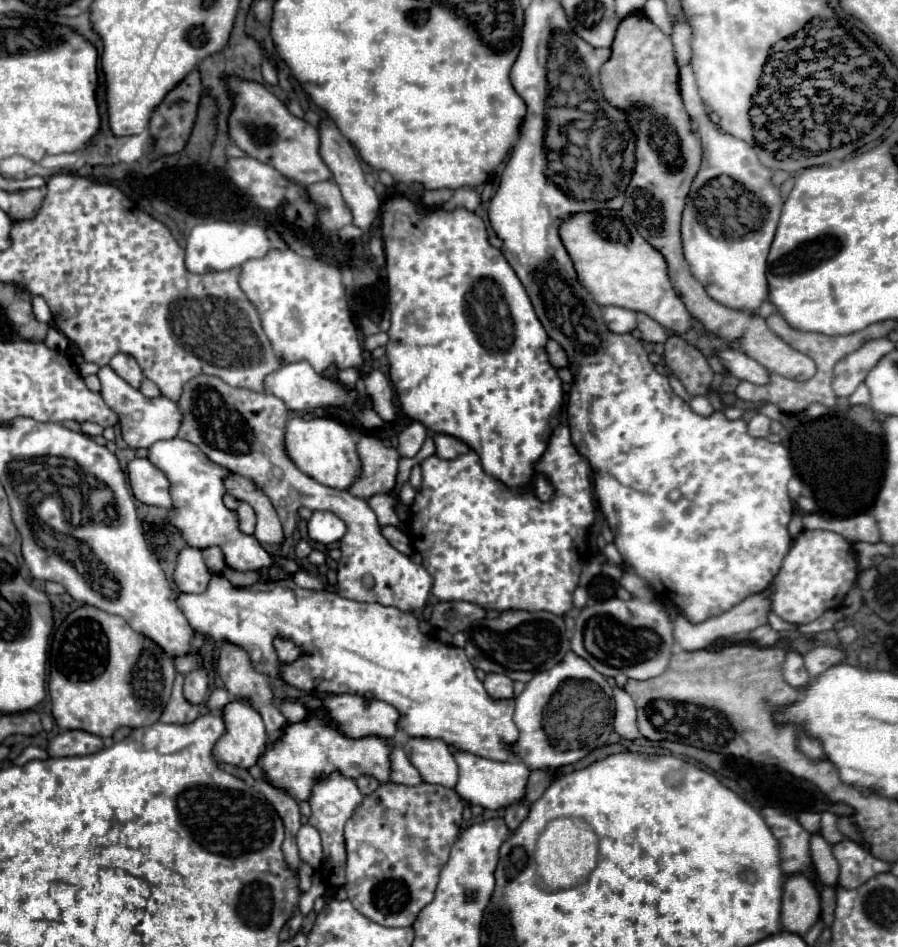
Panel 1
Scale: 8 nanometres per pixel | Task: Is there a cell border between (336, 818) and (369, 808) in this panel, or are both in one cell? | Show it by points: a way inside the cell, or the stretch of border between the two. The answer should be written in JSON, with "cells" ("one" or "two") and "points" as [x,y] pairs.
{"cells":"two","points":[[343,887],[345,884],[347,862],[344,826],[352,817],[354,810],[360,805],[360,802],[365,798],[365,795]]}

